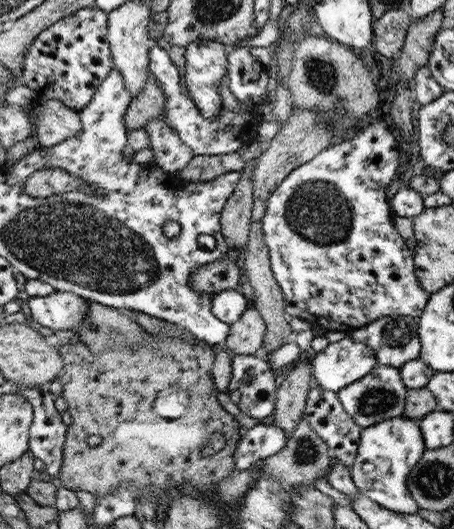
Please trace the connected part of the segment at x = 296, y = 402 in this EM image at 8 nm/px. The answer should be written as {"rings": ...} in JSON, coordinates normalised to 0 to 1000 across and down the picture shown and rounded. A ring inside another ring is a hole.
{"rings":[[[687,669],[652,690],[610,735],[604,781],[590,796],[623,809],[632,826],[643,824],[645,809],[670,790],[678,743],[692,728],[685,679]]]}

